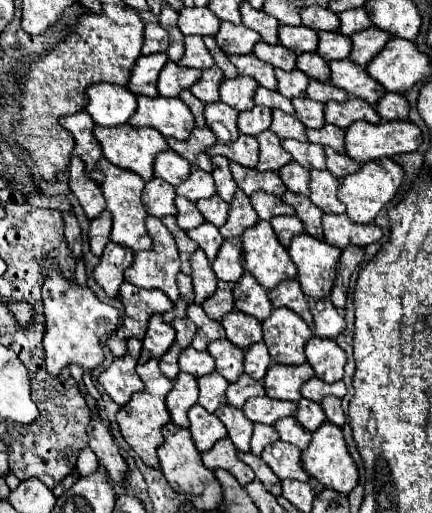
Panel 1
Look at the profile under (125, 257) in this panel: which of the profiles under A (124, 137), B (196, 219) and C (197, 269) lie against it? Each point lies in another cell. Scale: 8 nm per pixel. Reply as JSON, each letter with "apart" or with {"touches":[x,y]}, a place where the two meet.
{"A":"apart","B":"apart","C":"apart"}

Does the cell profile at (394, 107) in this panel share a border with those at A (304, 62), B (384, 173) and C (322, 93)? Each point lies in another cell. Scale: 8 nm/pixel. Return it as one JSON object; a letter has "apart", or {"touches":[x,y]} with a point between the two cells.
{"A":"apart","B":"apart","C":"apart"}

